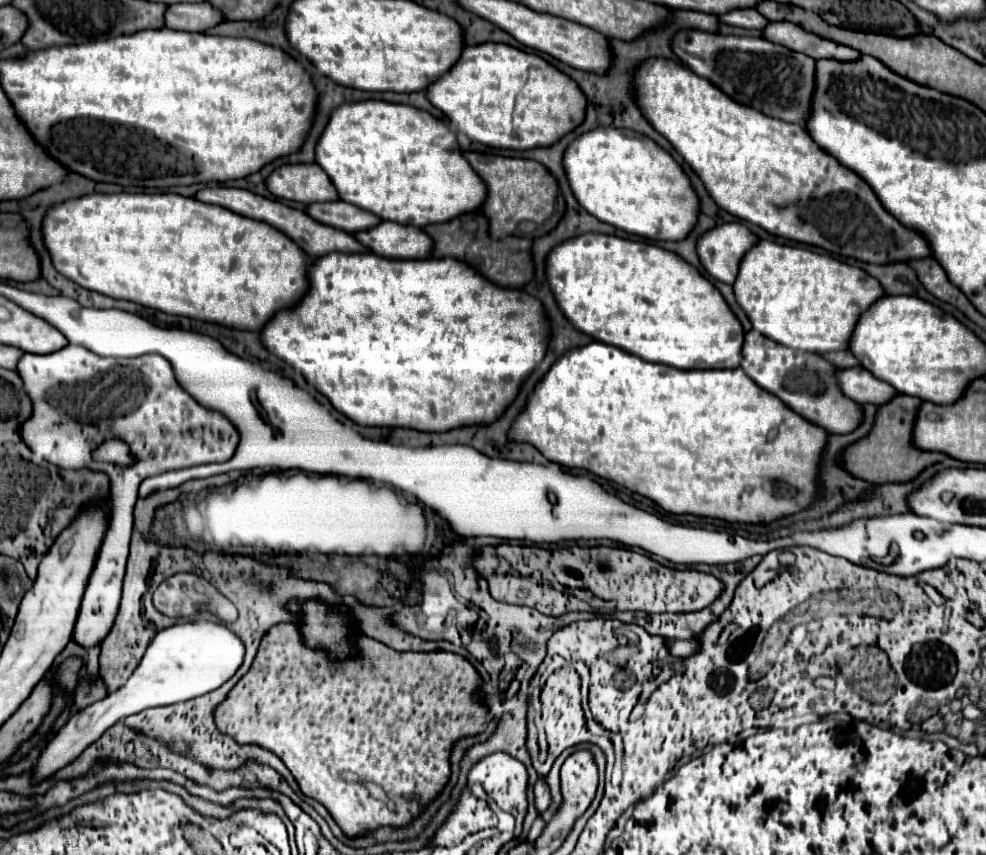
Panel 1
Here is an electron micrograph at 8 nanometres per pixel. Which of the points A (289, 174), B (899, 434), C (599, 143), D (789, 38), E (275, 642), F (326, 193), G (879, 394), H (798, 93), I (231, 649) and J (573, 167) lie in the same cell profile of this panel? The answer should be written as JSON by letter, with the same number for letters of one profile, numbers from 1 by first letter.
{"A":1,"B":2,"C":3,"D":4,"E":5,"F":1,"G":6,"H":7,"I":8,"J":3}

